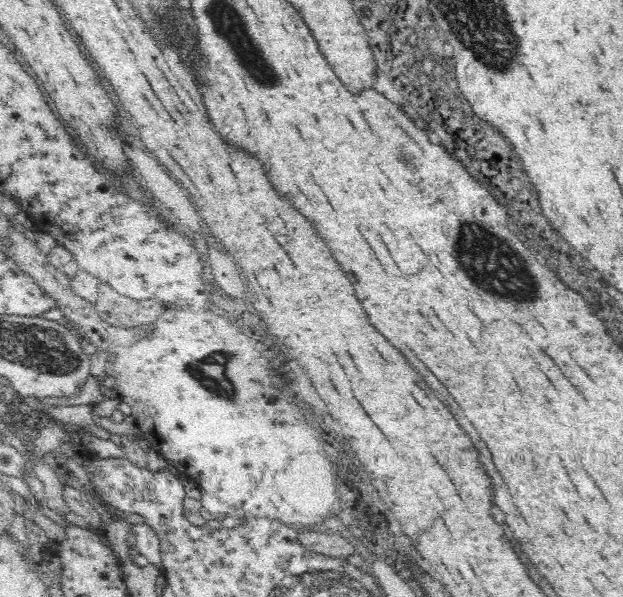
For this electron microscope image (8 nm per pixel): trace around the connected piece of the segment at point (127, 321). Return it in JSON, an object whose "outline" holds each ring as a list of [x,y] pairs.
{"outline":[[[99,280],[97,313],[111,326],[123,329],[142,327],[154,323],[162,310],[156,299],[137,300],[121,295],[111,285]]]}

